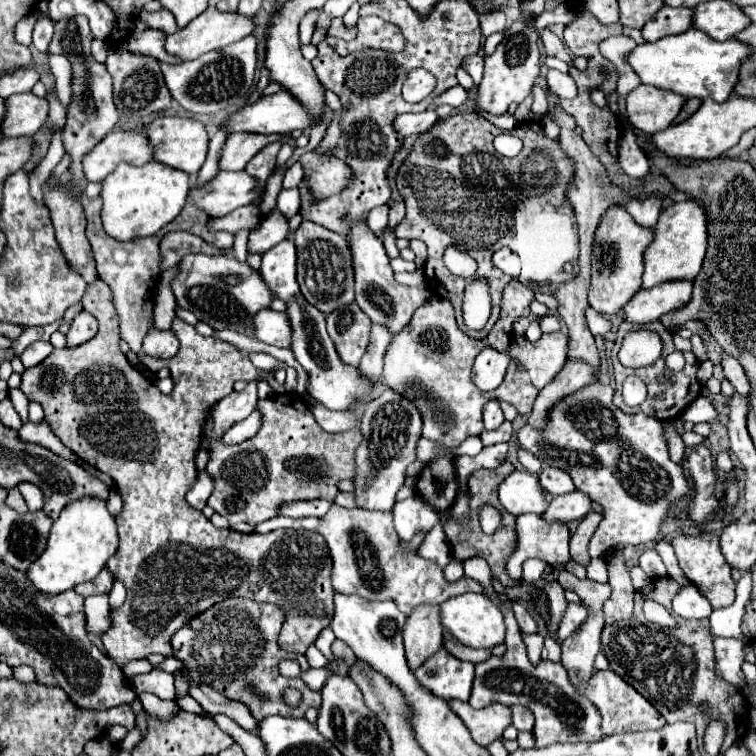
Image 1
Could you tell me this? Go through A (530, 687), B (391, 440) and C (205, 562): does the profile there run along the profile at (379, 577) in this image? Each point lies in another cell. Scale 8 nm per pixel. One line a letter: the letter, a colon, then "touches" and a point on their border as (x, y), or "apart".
A: touches (476, 581)
B: touches (372, 510)
C: touches (330, 556)

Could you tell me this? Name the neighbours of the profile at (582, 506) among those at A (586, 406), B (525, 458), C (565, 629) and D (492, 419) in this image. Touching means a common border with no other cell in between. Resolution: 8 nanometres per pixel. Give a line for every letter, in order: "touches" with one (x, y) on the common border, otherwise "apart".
A: touches (584, 493)
B: apart
C: apart
D: apart

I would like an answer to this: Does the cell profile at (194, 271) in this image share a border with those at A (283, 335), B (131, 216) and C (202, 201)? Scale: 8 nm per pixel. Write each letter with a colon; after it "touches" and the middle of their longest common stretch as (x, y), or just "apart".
A: touches (253, 318)
B: apart
C: apart

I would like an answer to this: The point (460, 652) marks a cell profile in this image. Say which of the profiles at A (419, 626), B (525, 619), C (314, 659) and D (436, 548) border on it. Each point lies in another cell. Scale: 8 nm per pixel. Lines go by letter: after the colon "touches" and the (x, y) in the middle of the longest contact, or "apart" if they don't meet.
A: touches (442, 638)
B: apart
C: apart
D: apart

